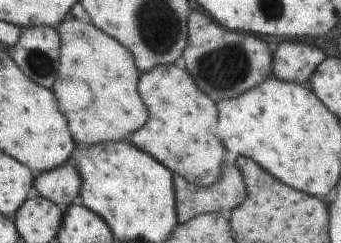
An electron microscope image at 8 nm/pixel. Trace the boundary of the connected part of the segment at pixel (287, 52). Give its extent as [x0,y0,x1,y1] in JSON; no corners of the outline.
[272,42,325,85]

